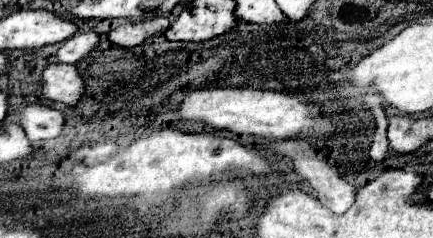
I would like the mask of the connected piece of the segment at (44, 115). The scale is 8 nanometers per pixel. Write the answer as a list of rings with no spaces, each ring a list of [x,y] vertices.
[[[21,105],[17,111],[17,123],[23,127],[29,141],[53,139],[61,133],[63,113],[47,105]]]

